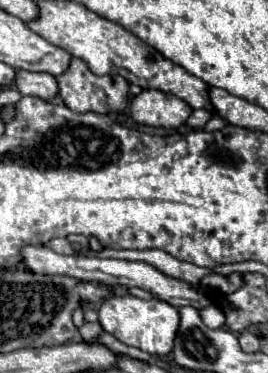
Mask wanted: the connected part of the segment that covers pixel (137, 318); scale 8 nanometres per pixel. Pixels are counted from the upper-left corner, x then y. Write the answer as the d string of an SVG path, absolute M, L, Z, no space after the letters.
M116 295L102 303L100 311L100 325L104 331L112 333L116 339L120 339L126 345L138 347L150 355L166 355L172 351L174 337L180 325L178 309L160 301L160 299L138 299L132 295Z

